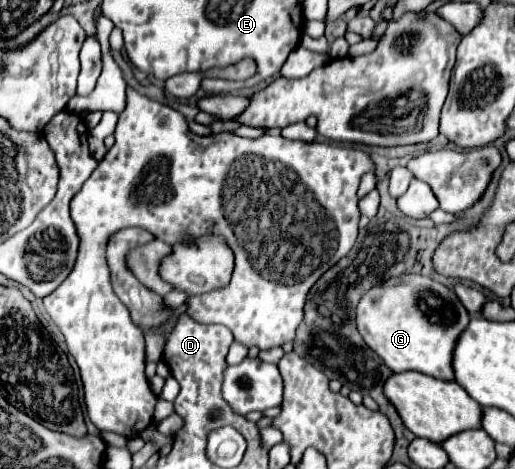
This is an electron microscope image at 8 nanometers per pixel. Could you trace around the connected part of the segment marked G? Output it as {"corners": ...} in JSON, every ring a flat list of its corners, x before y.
{"corners":[[413,273,395,275,373,285,357,305,357,331,393,373,419,371,443,381,453,379,451,349,467,321,467,309,449,287]]}

